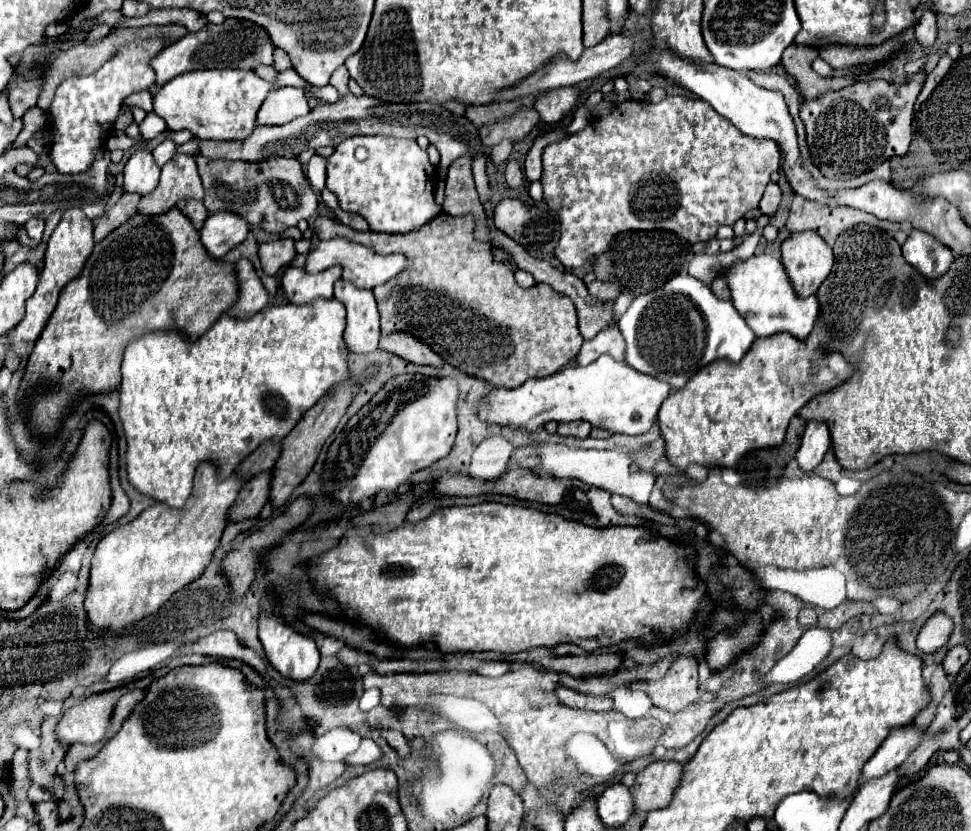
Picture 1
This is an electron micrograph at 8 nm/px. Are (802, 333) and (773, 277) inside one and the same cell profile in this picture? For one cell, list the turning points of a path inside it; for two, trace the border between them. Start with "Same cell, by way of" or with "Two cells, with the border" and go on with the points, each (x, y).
Same cell, by way of (791, 305)

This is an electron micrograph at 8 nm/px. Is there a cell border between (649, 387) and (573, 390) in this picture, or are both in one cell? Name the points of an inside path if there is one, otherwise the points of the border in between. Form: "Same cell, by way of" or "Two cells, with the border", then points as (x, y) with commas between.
Same cell, by way of (611, 383)

